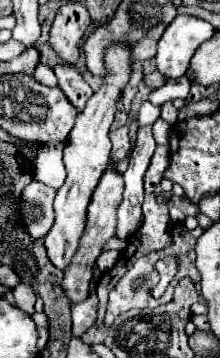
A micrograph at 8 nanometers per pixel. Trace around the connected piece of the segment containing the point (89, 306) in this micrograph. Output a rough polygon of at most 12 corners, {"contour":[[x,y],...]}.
{"contour":[[97,294],[73,304],[73,336],[95,324]]}

